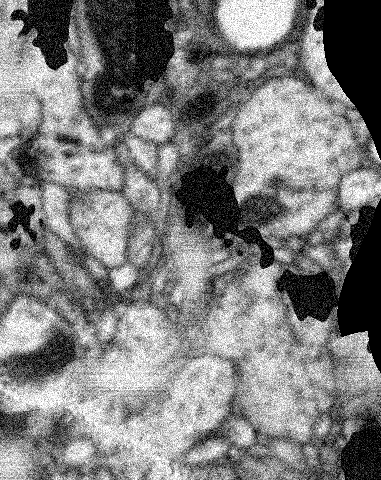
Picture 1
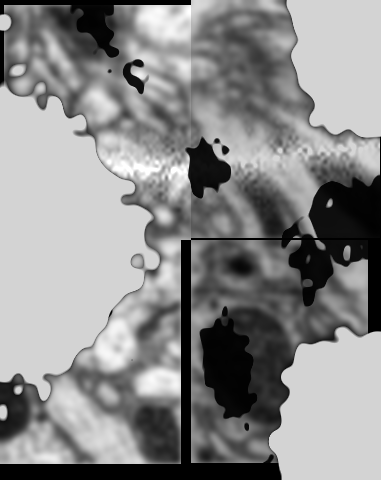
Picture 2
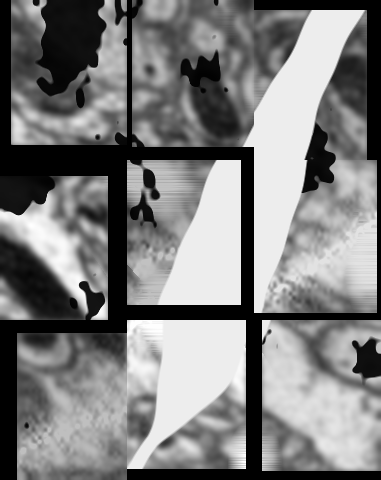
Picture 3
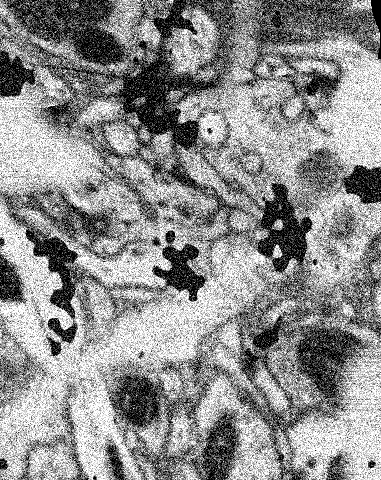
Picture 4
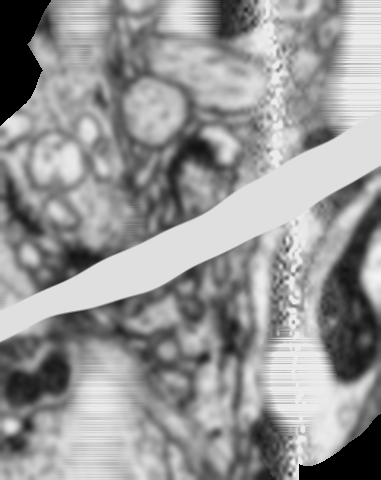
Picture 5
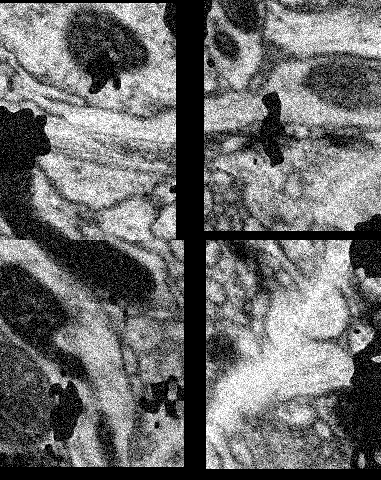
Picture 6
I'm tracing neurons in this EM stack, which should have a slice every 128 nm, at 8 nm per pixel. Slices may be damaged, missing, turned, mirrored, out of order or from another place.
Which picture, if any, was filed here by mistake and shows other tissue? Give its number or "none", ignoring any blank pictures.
1

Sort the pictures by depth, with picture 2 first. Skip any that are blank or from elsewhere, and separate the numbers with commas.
2, 4, 6, 5, 3

